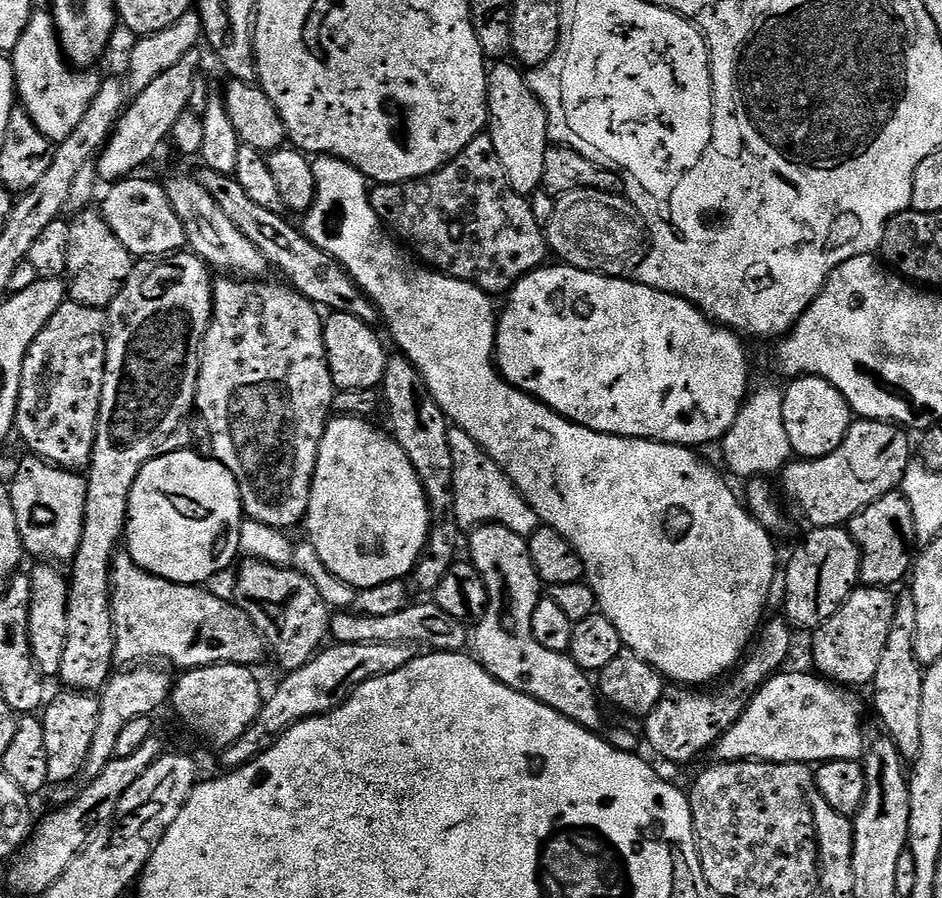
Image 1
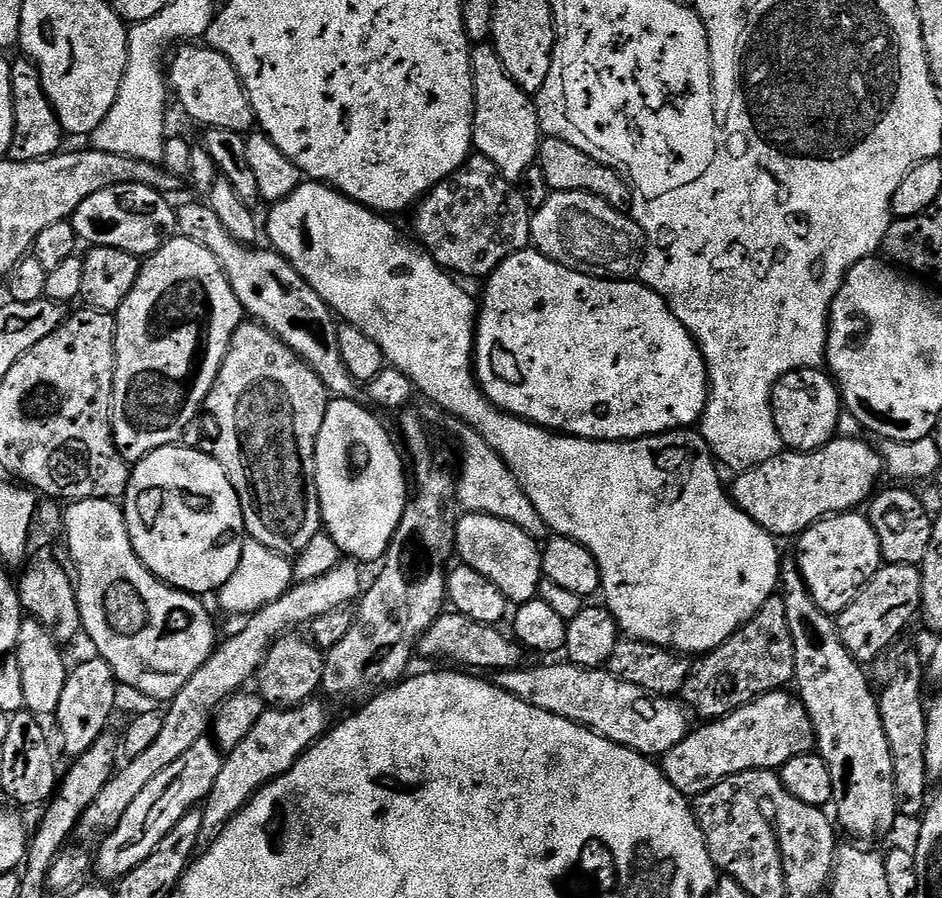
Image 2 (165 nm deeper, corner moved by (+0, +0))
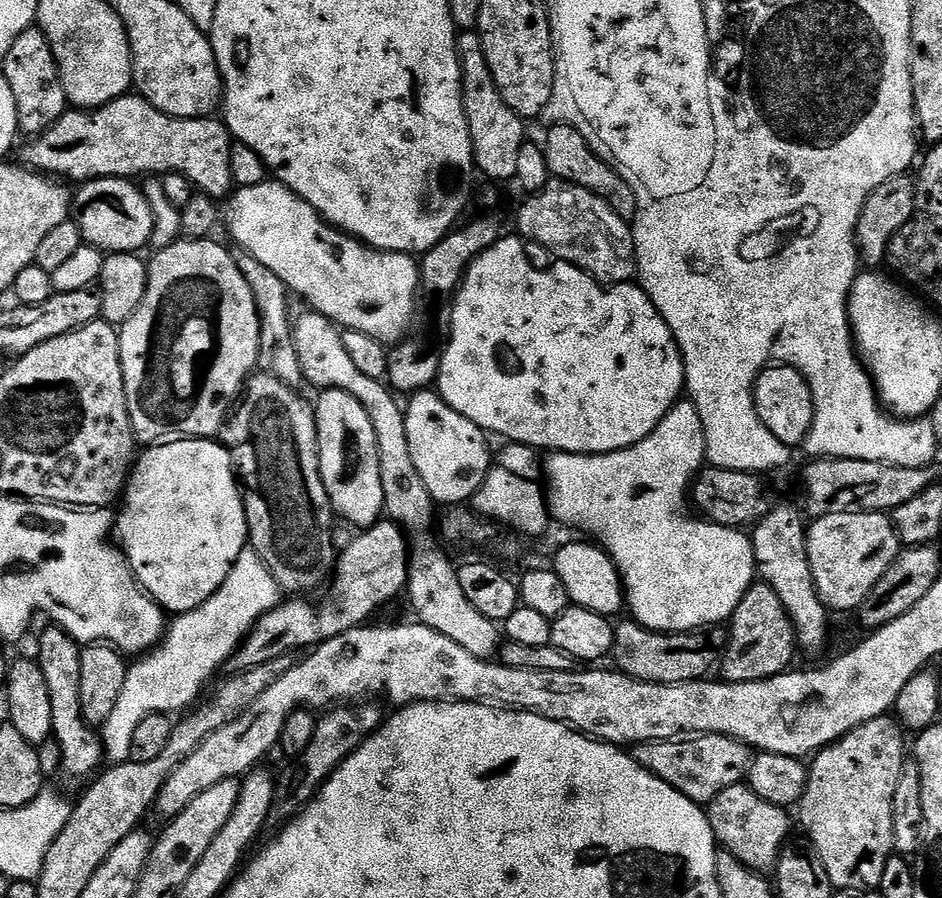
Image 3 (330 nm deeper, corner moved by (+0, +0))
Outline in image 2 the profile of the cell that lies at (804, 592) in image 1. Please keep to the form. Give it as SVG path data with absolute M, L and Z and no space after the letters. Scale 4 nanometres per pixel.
M856 510L842 512L818 521L800 533L798 543L800 545L794 553L795 562L800 567L800 573L814 602L822 611L829 614L839 614L842 610L846 610L846 606L850 606L852 599L867 586L870 578L874 578L874 574L882 567L878 534L874 534L874 526L869 522L867 515Z

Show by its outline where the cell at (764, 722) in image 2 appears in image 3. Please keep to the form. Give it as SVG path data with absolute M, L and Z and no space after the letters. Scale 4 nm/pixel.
M698 736L671 740L652 740L649 744L637 744L631 756L647 772L662 778L678 794L690 798L694 803L707 806L722 790L741 783L748 775L748 765L754 756L747 744L729 736Z

